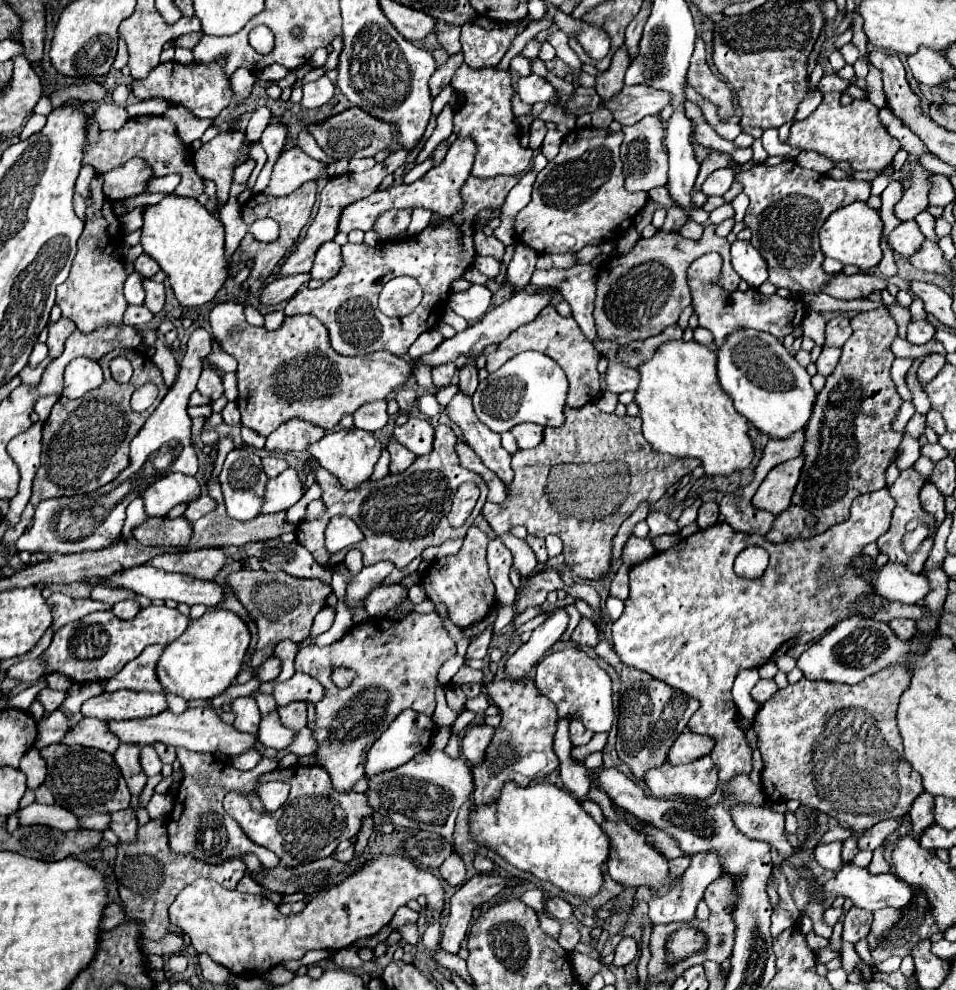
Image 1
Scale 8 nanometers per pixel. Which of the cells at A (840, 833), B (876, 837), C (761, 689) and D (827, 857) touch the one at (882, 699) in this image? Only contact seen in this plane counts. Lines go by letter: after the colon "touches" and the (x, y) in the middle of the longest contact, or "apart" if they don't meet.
A: touches (845, 828)
B: touches (873, 825)
C: touches (770, 698)
D: touches (840, 852)

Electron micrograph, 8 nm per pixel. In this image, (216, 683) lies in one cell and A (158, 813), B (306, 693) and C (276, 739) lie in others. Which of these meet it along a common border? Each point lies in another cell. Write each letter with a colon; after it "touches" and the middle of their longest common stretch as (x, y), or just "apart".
A: apart
B: apart
C: apart

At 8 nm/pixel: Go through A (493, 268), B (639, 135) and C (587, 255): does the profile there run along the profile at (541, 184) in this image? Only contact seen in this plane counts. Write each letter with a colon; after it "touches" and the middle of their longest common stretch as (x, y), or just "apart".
A: apart
B: touches (630, 190)
C: touches (587, 245)

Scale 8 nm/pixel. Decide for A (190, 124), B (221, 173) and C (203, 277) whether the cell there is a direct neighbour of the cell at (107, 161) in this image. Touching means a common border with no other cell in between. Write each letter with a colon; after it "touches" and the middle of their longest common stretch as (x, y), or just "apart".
A: touches (177, 131)
B: touches (194, 166)
C: touches (185, 196)

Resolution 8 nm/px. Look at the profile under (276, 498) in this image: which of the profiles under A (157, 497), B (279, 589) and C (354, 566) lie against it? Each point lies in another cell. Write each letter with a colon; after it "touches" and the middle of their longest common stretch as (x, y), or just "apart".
A: apart
B: apart
C: apart

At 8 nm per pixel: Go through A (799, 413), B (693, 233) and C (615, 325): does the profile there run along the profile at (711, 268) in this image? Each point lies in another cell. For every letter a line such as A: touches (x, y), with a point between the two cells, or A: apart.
A: touches (752, 329)
B: apart
C: touches (718, 278)

